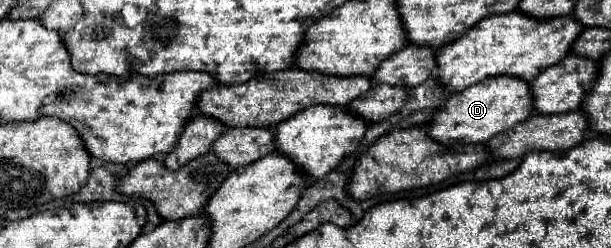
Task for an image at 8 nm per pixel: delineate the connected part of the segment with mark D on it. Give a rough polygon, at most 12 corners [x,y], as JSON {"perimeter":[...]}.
{"perimeter":[[492,76],[452,94],[428,134],[488,142],[534,114],[530,84]]}

